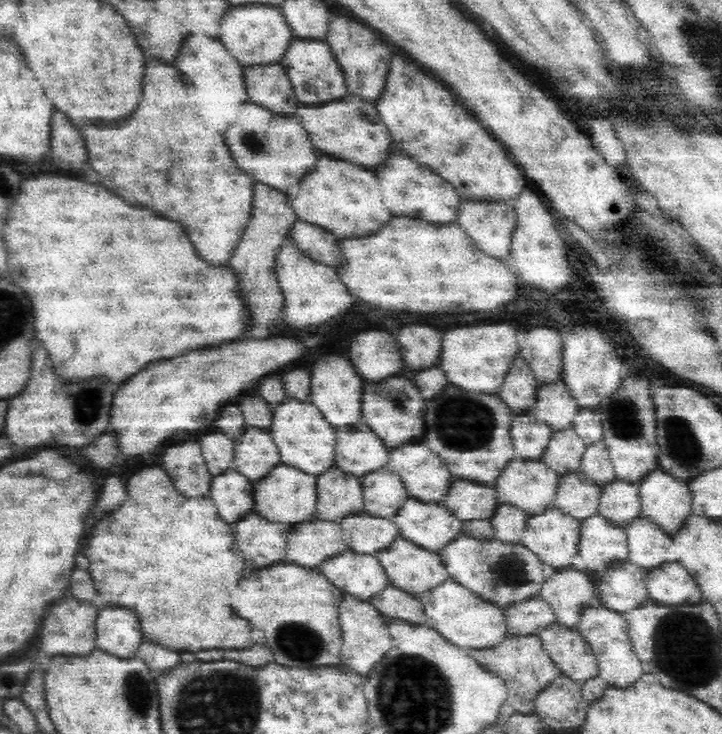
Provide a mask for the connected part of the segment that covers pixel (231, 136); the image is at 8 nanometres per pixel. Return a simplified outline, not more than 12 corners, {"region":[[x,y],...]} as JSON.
{"region":[[254,101],[226,128],[250,178],[286,195],[327,155],[299,112]]}

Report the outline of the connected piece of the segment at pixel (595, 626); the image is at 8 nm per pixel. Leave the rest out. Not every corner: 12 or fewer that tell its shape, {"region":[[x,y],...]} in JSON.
{"region":[[589,606],[576,631],[599,678],[632,686],[643,674],[622,613]]}

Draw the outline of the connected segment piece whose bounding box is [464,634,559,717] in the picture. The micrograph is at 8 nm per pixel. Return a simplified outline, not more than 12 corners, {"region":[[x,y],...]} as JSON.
{"region":[[539,635],[464,654],[506,681],[500,717],[532,714],[559,674]]}

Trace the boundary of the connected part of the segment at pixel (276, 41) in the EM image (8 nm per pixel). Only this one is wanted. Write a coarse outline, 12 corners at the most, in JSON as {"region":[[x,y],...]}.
{"region":[[239,5],[221,41],[244,65],[280,62],[297,38],[278,6]]}

